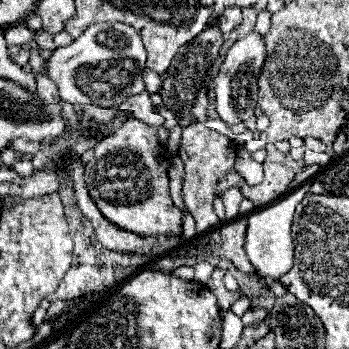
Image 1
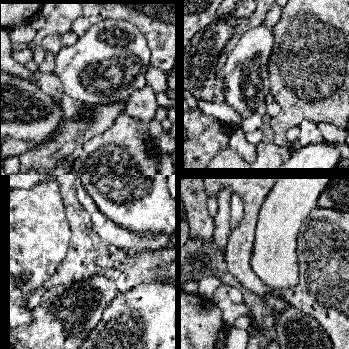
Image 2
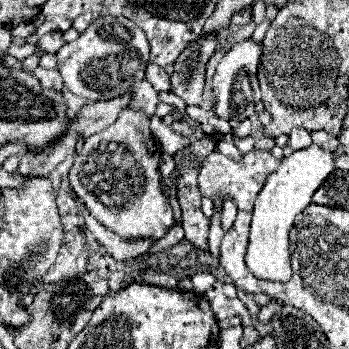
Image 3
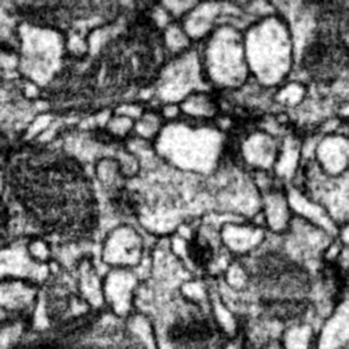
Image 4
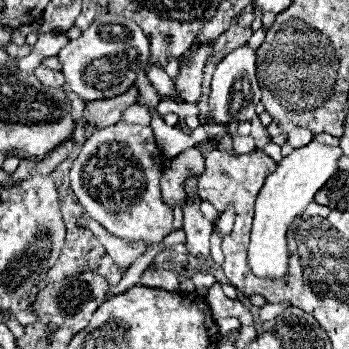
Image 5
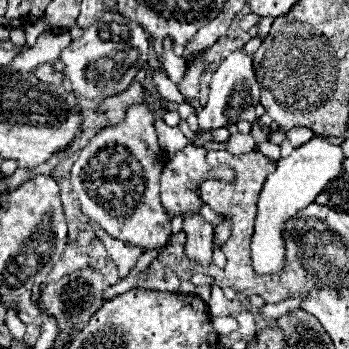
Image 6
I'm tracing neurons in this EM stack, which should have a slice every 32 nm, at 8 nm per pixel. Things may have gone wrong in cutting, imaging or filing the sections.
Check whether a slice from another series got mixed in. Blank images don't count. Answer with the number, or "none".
4

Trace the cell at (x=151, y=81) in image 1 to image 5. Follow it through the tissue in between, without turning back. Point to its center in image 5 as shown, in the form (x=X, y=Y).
(x=164, y=86)

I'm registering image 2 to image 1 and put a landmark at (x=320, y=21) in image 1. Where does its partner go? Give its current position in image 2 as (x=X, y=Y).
(x=331, y=7)

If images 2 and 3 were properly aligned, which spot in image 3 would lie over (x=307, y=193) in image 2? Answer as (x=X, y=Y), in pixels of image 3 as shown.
(x=301, y=189)

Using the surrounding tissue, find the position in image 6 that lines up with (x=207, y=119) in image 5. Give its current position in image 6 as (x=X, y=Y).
(x=207, y=119)

